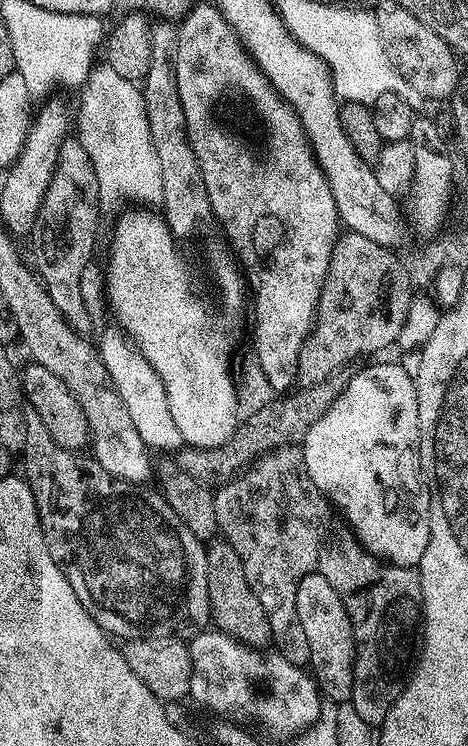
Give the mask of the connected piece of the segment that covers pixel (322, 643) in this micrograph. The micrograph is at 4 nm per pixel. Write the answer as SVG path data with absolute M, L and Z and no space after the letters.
M308 573L297 583L297 618L301 622L309 643L310 675L317 688L325 697L333 700L333 705L351 701L352 670L356 639L352 633L350 614L346 614L346 606L342 606L342 598L338 598L338 590L322 578L322 574Z

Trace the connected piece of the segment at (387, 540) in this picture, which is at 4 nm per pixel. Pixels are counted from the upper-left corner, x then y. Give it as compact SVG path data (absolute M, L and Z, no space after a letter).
M372 364L369 368L355 369L348 385L338 394L334 406L330 406L330 410L326 410L326 414L322 414L322 418L318 418L318 422L314 422L314 426L310 426L304 435L302 450L324 452L320 468L312 468L308 477L339 509L367 552L399 568L419 565L430 542L430 502L426 481L420 470L416 381L409 369L407 372L400 364Z

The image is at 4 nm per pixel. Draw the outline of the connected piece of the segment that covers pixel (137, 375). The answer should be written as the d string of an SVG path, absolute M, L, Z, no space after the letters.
M123 335L120 336L108 336L100 344L100 352L104 355L103 371L106 376L108 371L107 379L110 384L112 379L111 387L119 396L133 429L140 435L139 443L149 449L157 448L160 454L175 453L184 444L184 439L182 434L178 434L178 426L174 426L174 418L170 418L170 406L160 375L135 346Z

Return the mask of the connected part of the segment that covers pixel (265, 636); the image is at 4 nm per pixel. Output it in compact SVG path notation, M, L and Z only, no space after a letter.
M221 536L212 537L207 541L205 548L207 550L207 593L210 595L213 625L228 636L242 641L243 644L265 649L271 643L267 614L250 588L238 552Z

